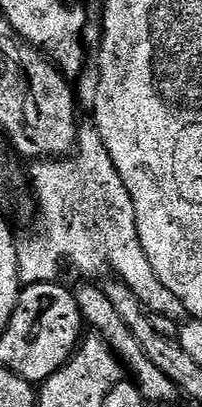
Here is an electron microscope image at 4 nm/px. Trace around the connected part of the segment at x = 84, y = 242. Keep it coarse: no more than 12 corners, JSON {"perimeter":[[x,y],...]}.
{"perimeter":[[98,128],[32,163],[39,233],[20,285],[66,264],[115,271],[148,313],[184,319],[137,234]]}

